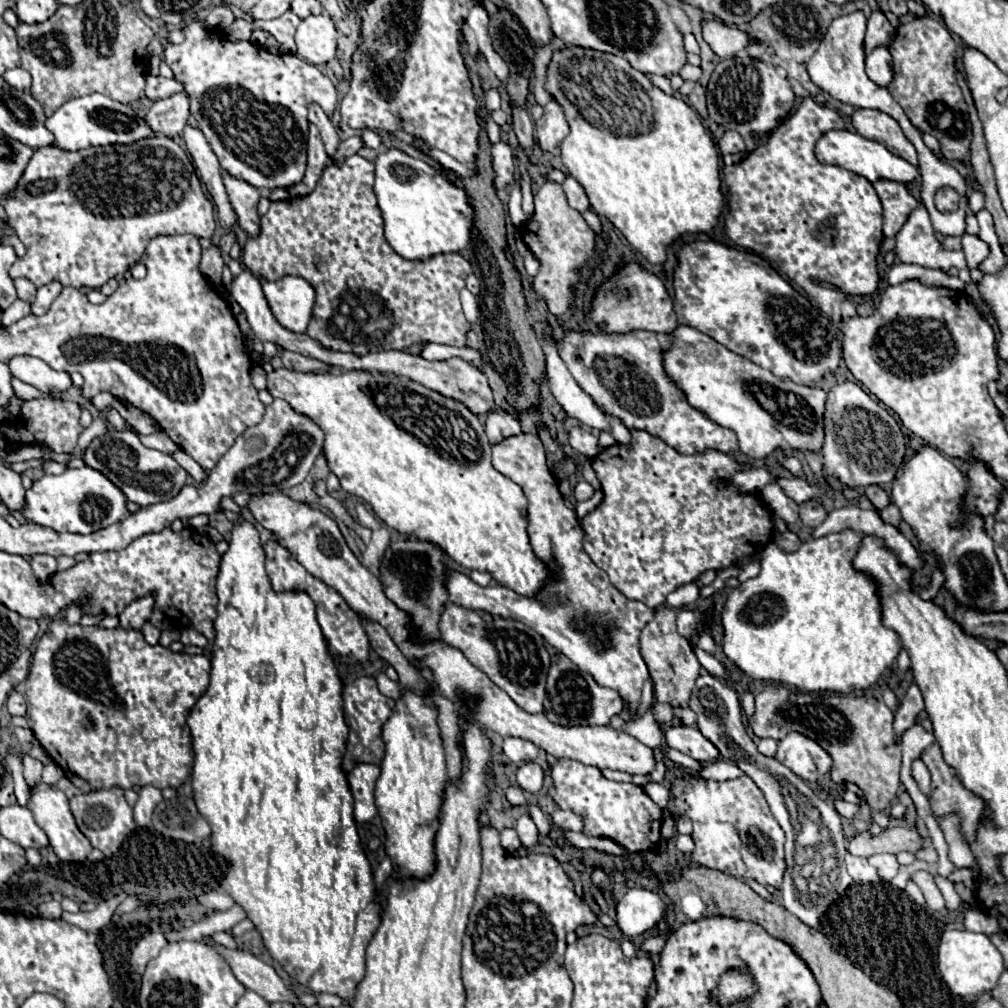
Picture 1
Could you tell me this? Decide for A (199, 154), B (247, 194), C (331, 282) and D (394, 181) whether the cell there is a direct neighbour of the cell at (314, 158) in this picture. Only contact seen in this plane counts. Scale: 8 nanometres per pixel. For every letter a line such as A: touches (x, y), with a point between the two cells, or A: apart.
A: apart
B: apart
C: touches (314, 187)
D: apart

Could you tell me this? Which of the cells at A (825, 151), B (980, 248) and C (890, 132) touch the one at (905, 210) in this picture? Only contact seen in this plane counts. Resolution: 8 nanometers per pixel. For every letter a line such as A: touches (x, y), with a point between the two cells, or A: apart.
A: touches (892, 181)
B: apart
C: apart

